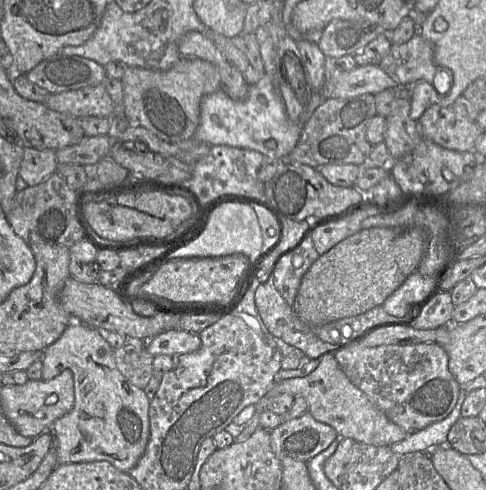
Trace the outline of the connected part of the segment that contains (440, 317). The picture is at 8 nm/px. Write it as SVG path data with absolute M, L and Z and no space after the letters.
M441 290L412 322L415 329L426 330L446 326L451 323L454 310L451 293Z

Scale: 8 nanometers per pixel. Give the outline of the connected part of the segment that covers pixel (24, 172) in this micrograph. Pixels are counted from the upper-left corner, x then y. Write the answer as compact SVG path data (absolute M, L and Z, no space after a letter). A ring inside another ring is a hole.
M23 146L23 158L18 174L27 186L36 186L56 172L58 166L54 150Z

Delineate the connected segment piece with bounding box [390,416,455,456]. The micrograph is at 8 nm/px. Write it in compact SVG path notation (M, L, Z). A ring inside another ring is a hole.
M447 416L422 430L408 434L402 441L390 447L399 456L416 451L431 453L434 448L447 445L447 435L454 424L448 421Z

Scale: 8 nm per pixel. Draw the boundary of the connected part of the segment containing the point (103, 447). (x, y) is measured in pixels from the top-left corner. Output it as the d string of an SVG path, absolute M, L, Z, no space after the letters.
M72 320L63 334L42 352L41 380L51 380L64 370L70 370L74 380L73 407L68 413L55 420L49 431L53 436L58 465L108 461L117 469L128 473L146 449L150 433L150 400L144 390L135 386L119 372L115 364L114 350L105 340L104 332L80 320Z

